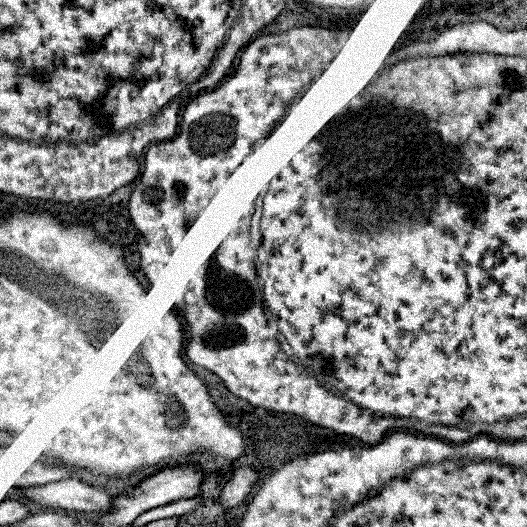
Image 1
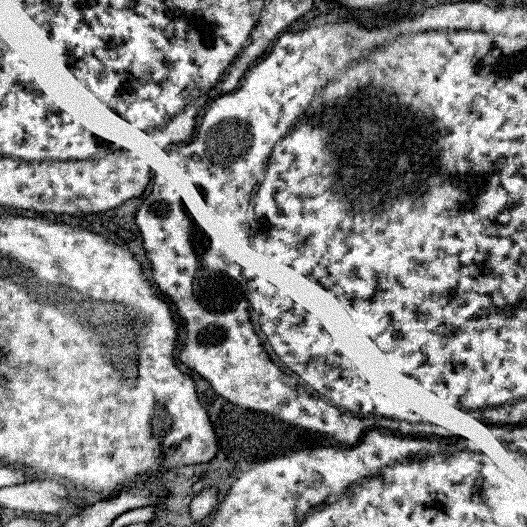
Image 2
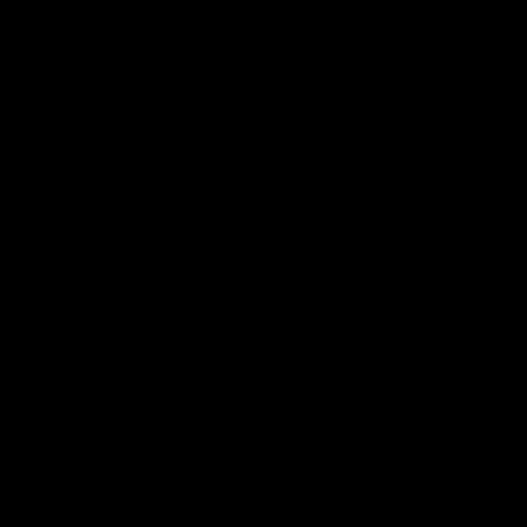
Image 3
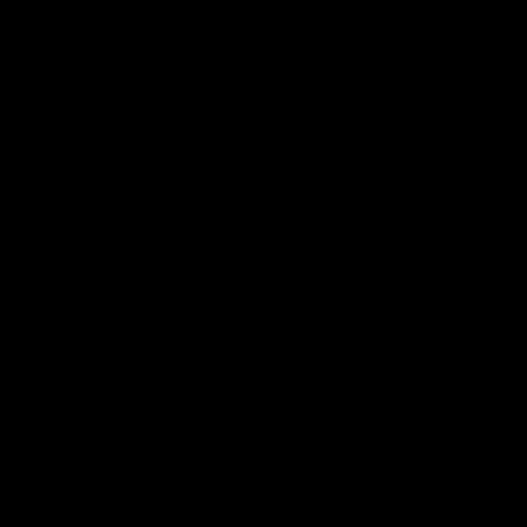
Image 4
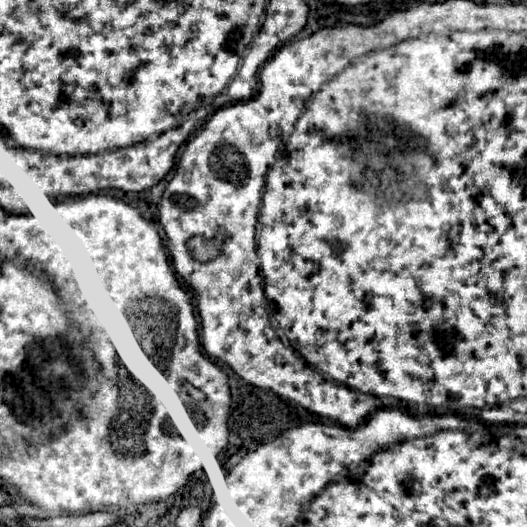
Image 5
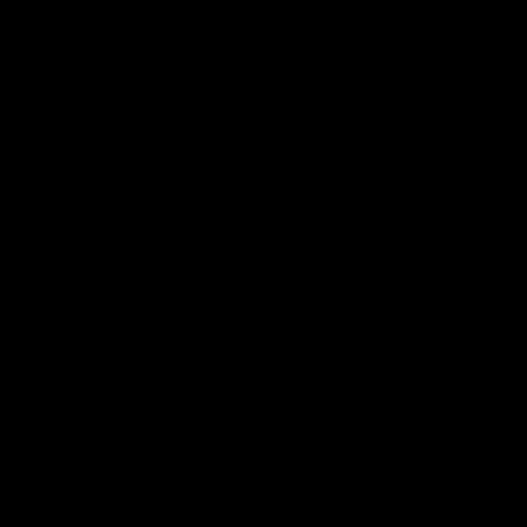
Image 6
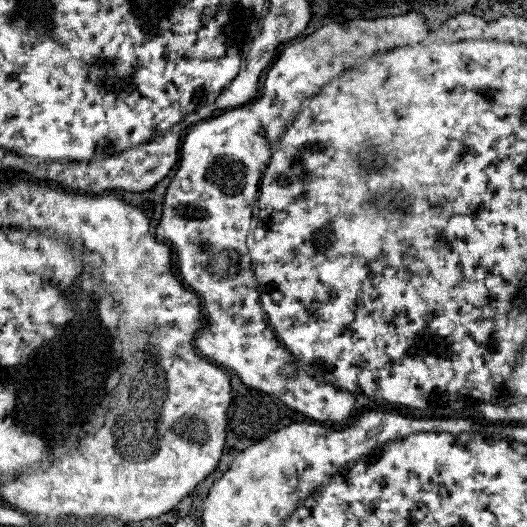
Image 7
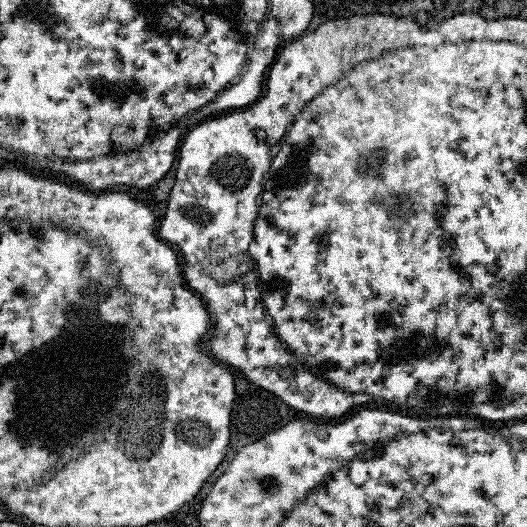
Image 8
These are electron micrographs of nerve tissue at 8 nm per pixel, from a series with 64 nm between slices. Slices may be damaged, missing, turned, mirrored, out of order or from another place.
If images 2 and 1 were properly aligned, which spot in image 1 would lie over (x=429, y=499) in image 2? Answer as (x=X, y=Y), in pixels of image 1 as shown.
(x=443, y=500)

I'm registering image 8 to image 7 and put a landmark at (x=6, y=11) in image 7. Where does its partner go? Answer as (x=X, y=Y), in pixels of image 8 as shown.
(x=6, y=11)

